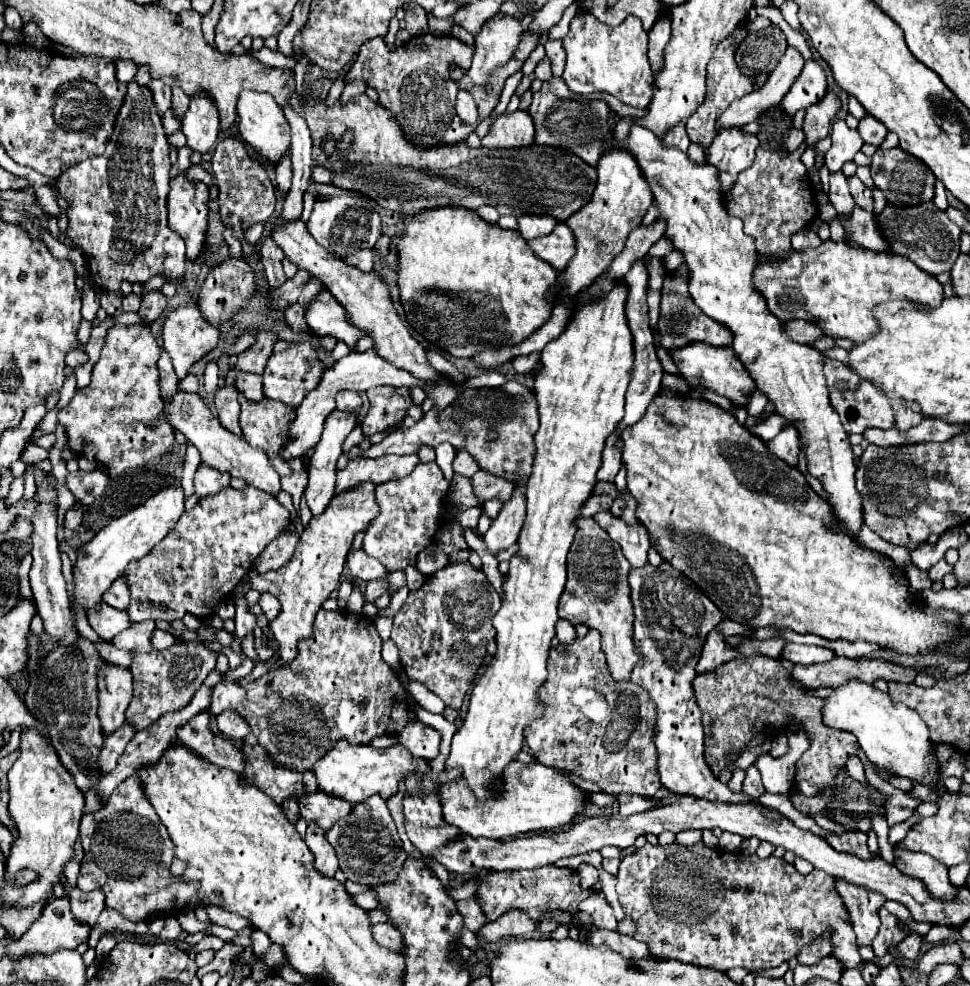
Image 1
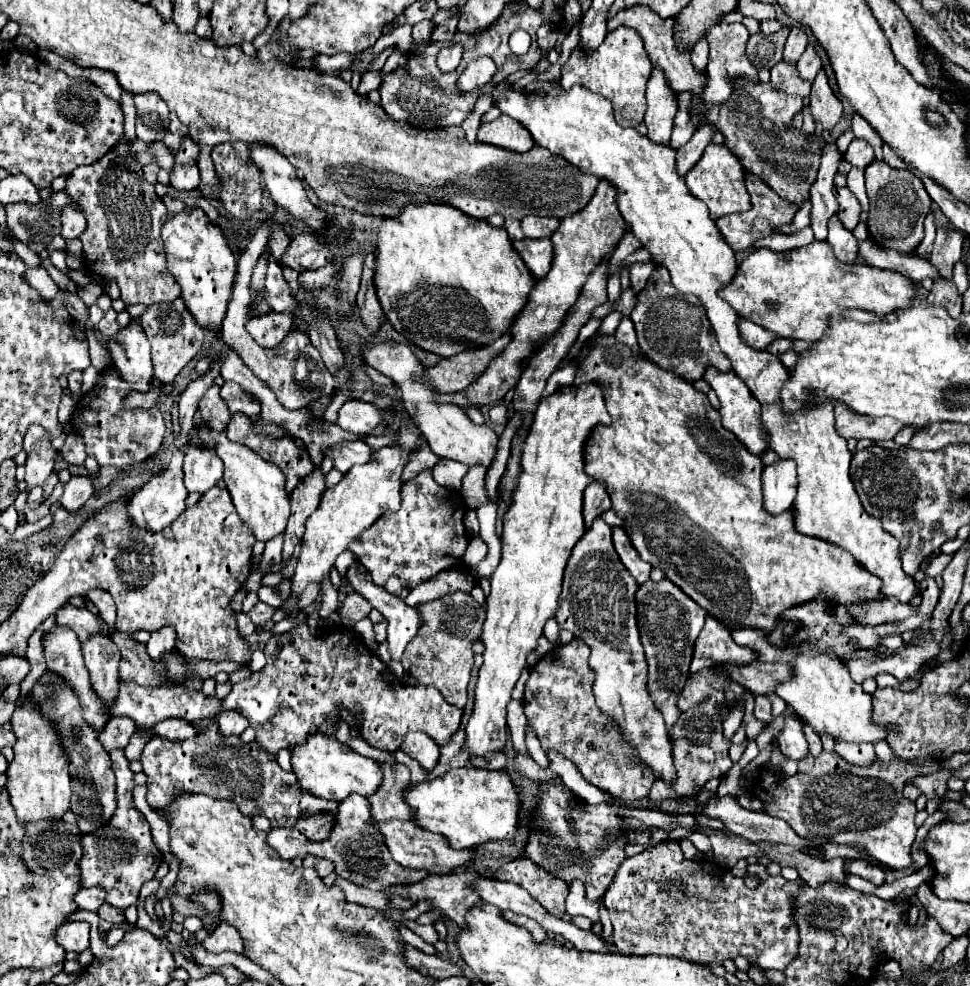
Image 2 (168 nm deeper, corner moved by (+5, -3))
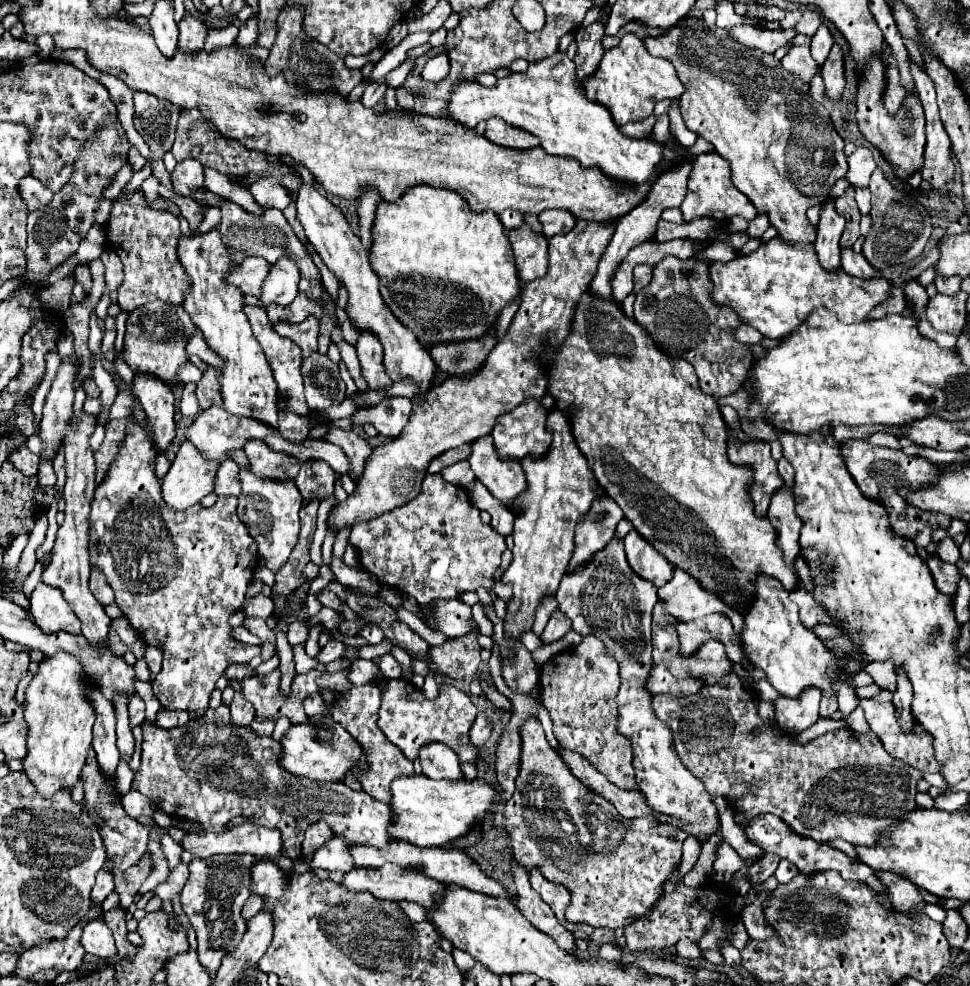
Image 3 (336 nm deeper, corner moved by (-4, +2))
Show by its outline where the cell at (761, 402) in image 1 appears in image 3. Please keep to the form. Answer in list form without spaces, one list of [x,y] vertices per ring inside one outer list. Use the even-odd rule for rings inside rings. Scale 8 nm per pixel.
[[[782,457],[778,461],[777,468],[783,481],[785,481],[784,485],[787,485],[787,487],[793,486],[795,479],[795,472],[791,464],[784,457]]]

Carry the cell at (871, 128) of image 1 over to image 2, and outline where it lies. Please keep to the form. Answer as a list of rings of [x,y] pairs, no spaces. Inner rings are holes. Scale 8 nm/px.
[[[856,138],[856,140],[852,140],[852,144],[848,146],[844,158],[846,158],[846,162],[850,162],[852,166],[864,170],[864,168],[874,160],[874,152],[872,152],[872,148],[870,148],[868,142]]]

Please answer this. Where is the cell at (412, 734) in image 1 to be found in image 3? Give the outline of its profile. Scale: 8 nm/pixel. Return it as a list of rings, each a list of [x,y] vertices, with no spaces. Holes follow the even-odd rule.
[[[433,742],[423,746],[419,751],[422,773],[431,779],[463,778],[459,767],[459,757],[443,743]]]

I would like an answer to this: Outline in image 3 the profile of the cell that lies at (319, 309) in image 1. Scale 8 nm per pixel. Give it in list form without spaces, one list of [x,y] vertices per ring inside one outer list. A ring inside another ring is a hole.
[[[245,257],[243,263],[229,273],[229,283],[237,285],[243,293],[261,297],[261,285],[269,275],[271,263],[263,257]]]

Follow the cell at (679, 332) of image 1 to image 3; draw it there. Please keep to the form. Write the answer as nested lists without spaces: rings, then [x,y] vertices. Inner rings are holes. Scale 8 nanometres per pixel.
[[[667,255],[661,263],[655,265],[653,279],[651,279],[649,287],[641,289],[637,293],[635,321],[651,335],[653,343],[667,357],[689,361],[695,367],[701,389],[705,389],[705,393],[709,393],[717,399],[717,397],[735,393],[743,385],[751,365],[755,363],[755,357],[753,357],[753,351],[749,345],[743,345],[735,339],[735,329],[739,325],[743,325],[739,315],[731,307],[719,305],[711,297],[711,291],[713,291],[713,281],[709,279],[709,263],[693,261],[693,259],[677,259],[677,257]]]

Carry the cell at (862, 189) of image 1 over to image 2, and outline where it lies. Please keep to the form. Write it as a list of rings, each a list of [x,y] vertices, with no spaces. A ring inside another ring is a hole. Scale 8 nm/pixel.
[[[836,188],[836,200],[840,204],[840,212],[838,212],[840,222],[844,222],[844,228],[846,230],[854,230],[856,224],[858,224],[860,212],[862,212],[858,200],[846,188]]]

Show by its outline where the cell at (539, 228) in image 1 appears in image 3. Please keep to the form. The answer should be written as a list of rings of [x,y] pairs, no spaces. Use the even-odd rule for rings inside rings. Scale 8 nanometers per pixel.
[[[547,209],[539,213],[539,221],[543,227],[543,235],[547,239],[559,233],[569,233],[569,229],[573,229],[575,225],[575,217],[563,209]]]

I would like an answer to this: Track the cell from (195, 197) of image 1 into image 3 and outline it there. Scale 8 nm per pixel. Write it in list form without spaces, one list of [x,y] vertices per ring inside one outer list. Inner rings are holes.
[[[211,229],[201,235],[181,235],[177,255],[191,279],[191,287],[183,299],[183,307],[191,315],[197,329],[201,329],[201,333],[205,335],[209,347],[213,347],[225,359],[225,367],[221,371],[221,393],[225,403],[223,407],[233,415],[245,415],[269,425],[277,425],[277,383],[273,381],[272,370],[265,361],[265,355],[261,353],[257,339],[253,337],[251,325],[243,311],[243,293],[235,285],[229,285],[225,279],[227,273],[239,265],[231,261],[229,251],[221,241],[219,229]]]

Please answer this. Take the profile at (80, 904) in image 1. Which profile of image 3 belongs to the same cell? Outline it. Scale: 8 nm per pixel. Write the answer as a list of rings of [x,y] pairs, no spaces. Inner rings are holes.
[[[101,869],[97,873],[97,881],[91,891],[93,905],[101,905],[109,893],[113,893],[113,877],[109,877],[109,873],[105,873],[105,869]]]

